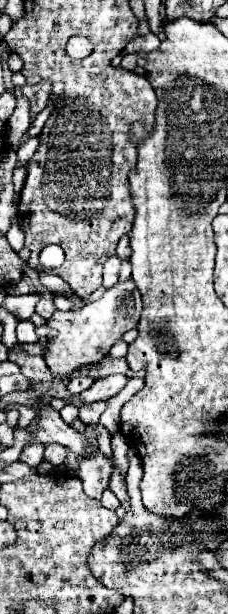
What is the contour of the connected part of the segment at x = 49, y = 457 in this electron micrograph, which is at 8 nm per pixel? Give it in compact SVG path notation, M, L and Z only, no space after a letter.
M47 444L45 446L45 454L43 454L43 462L59 466L65 456L67 456L67 448L63 448L59 444Z

